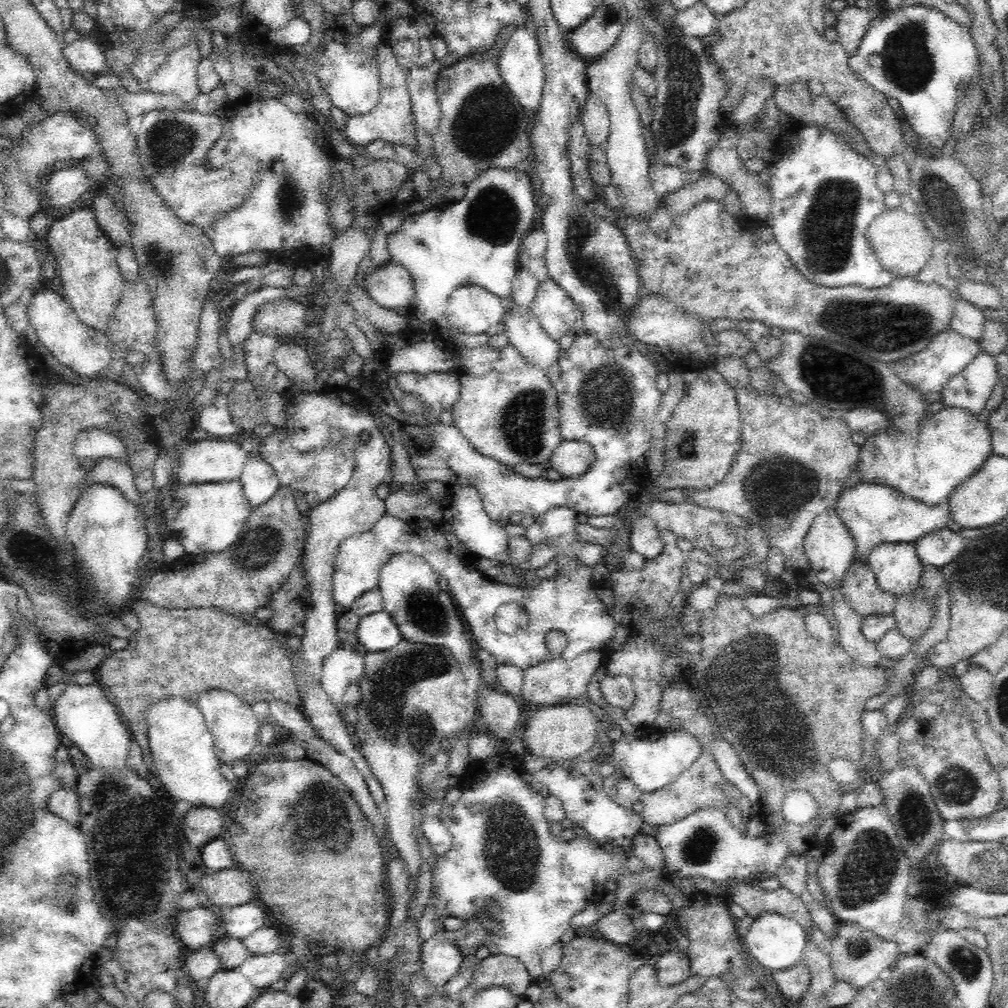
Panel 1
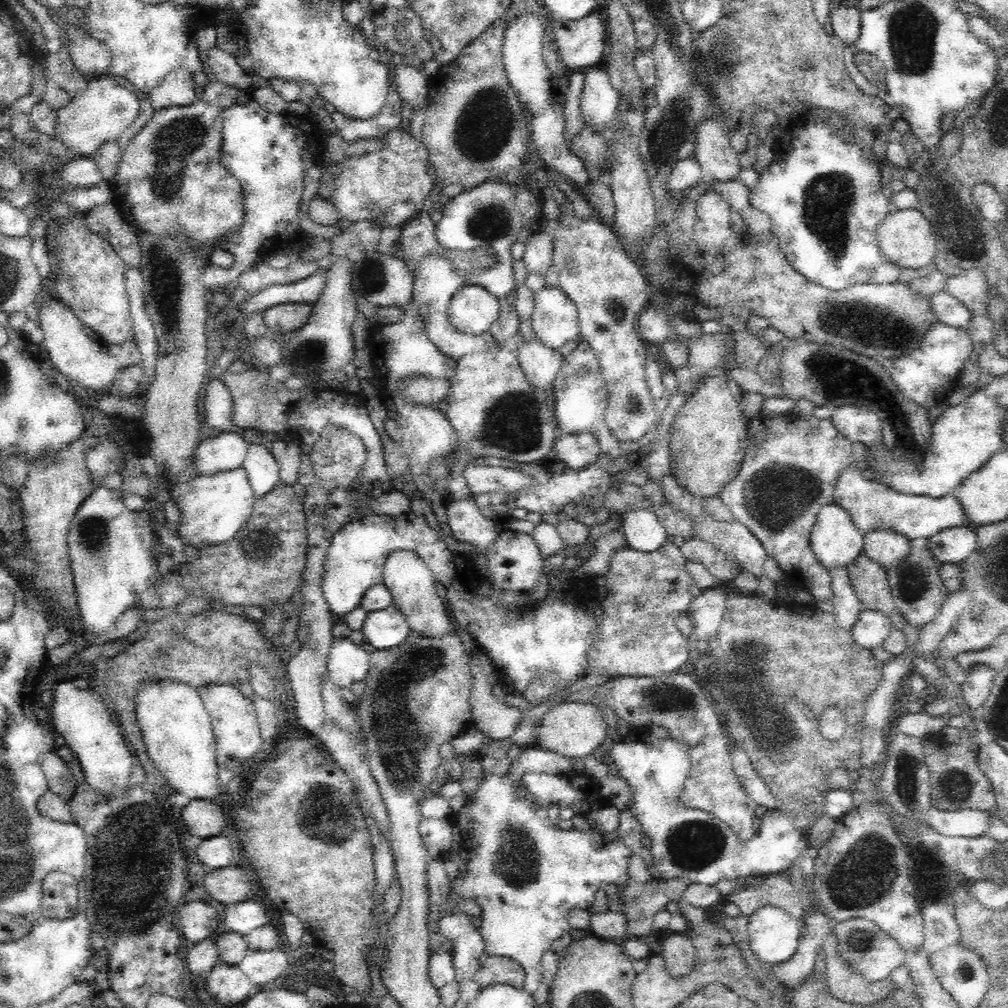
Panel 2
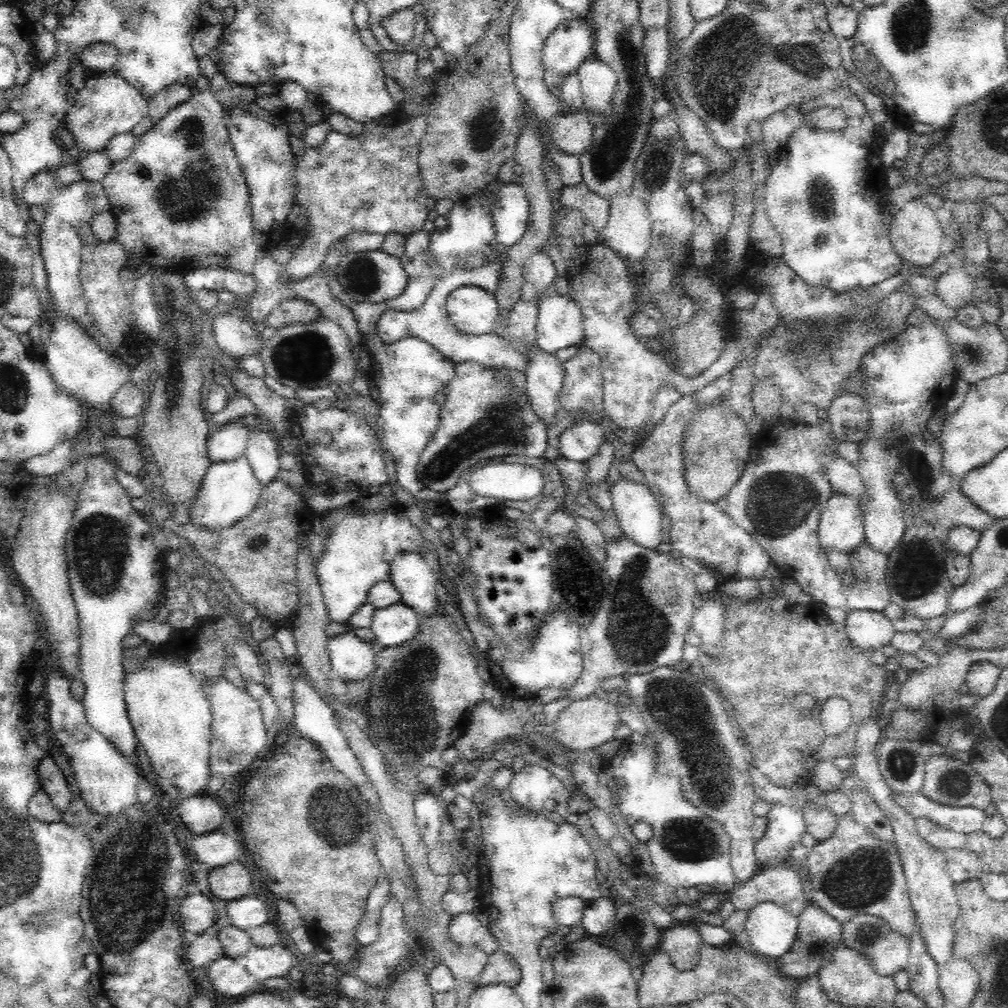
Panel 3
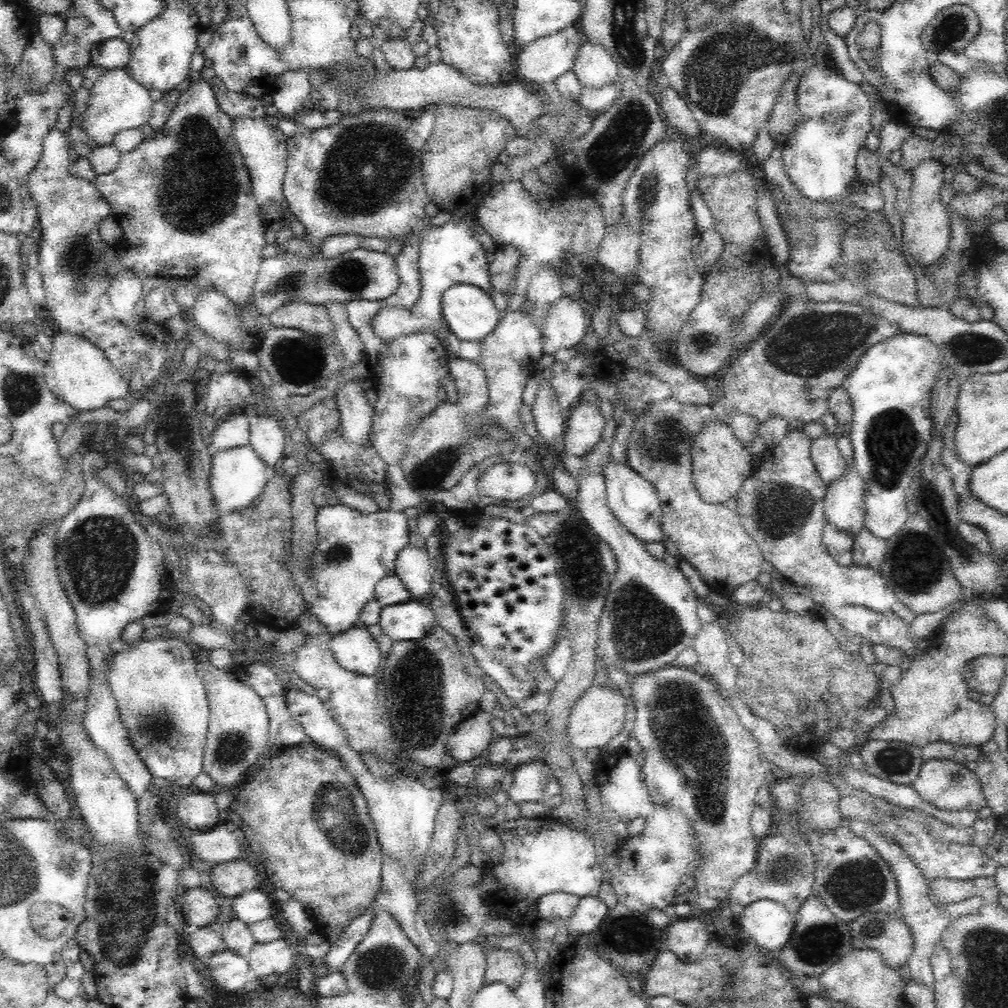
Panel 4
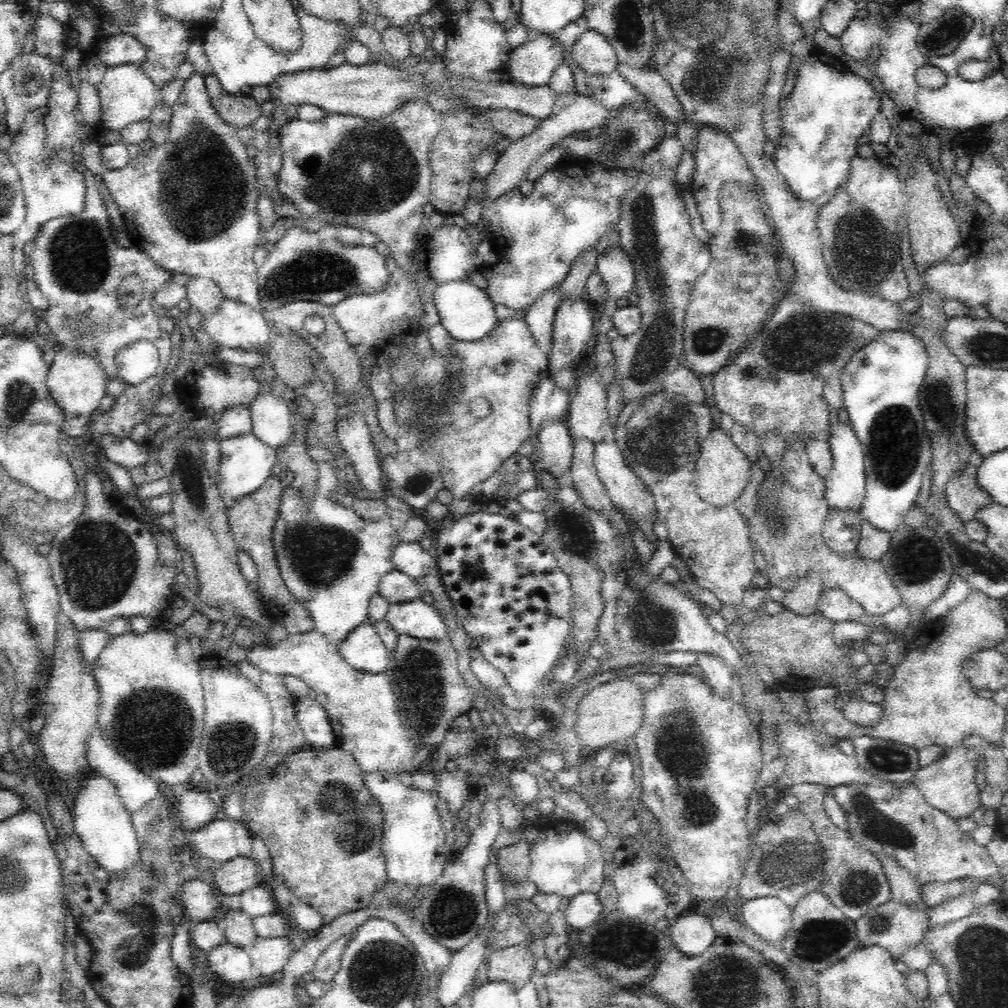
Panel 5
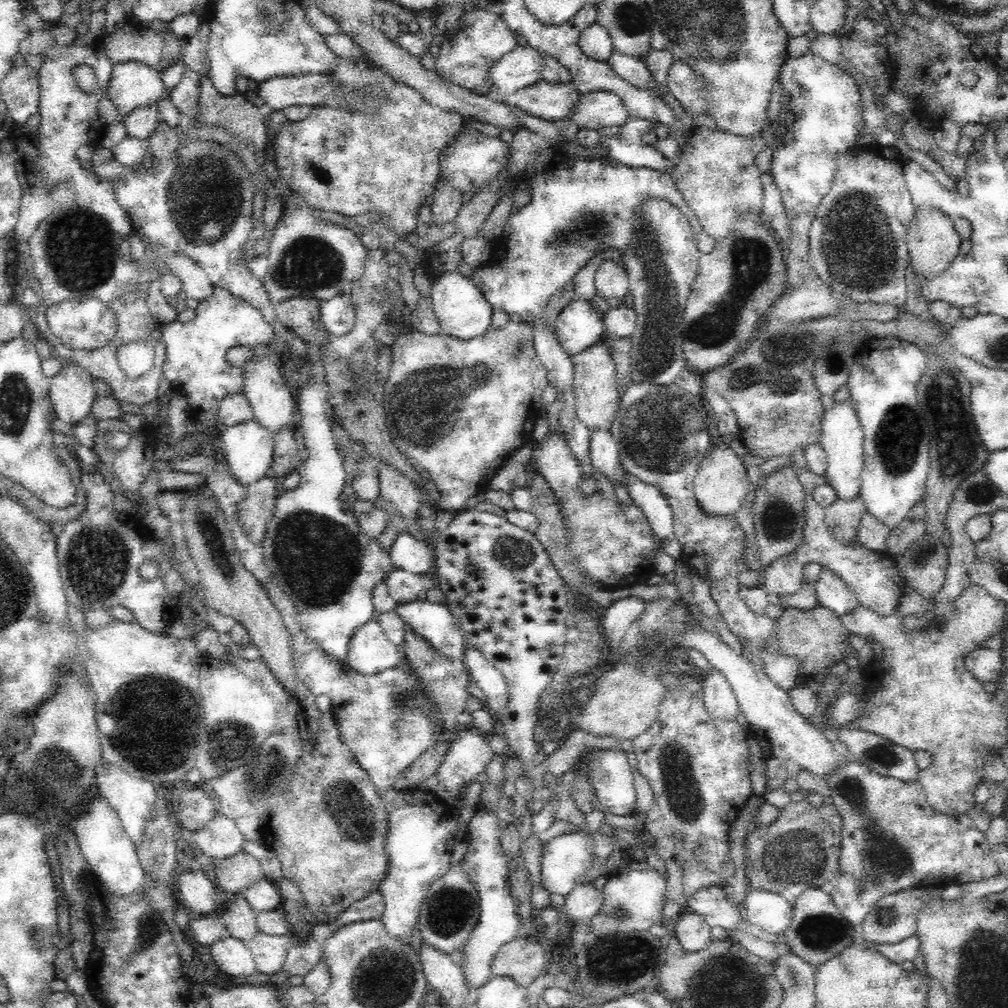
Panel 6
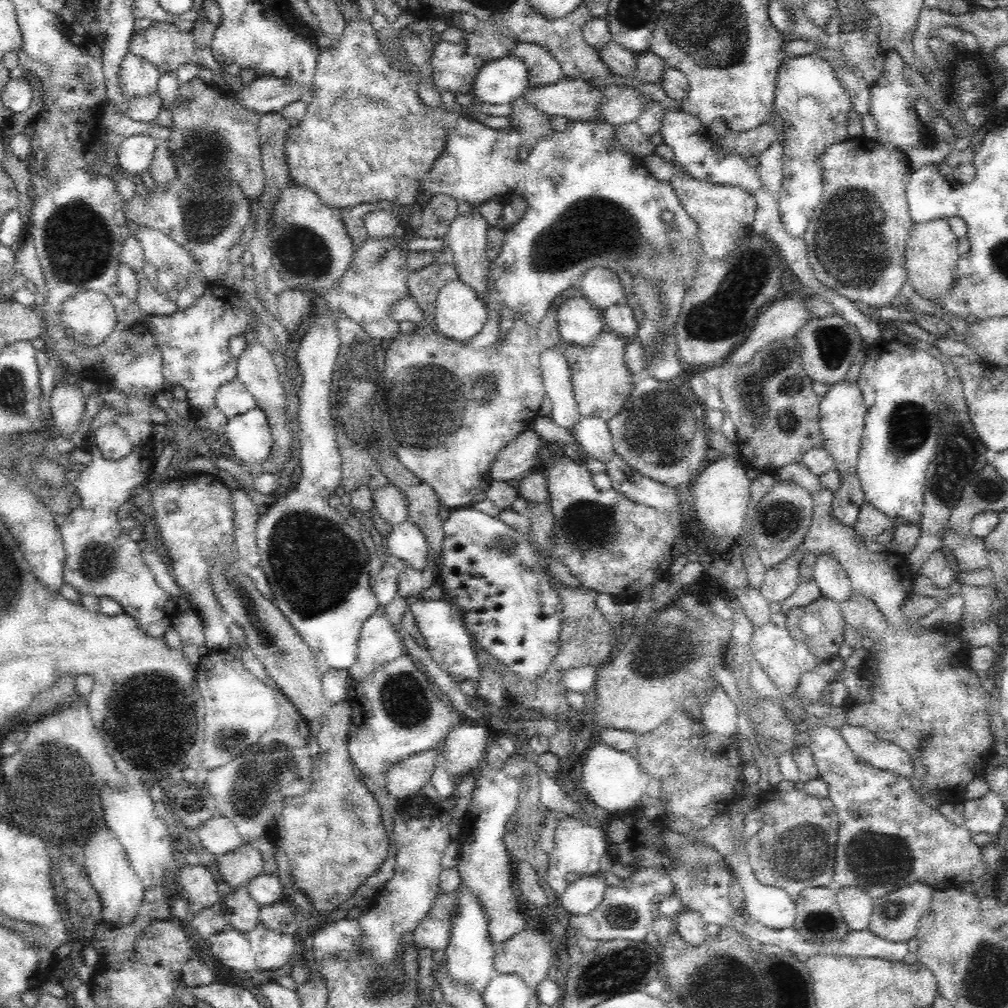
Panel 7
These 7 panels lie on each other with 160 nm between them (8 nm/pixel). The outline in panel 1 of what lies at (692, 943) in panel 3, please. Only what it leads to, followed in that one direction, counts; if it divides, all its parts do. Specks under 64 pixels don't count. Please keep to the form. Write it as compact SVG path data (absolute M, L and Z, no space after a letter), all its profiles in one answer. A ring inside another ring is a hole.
M678 948L660 955L654 964L654 968L656 969L658 983L664 986L680 984L692 976L689 956Z

